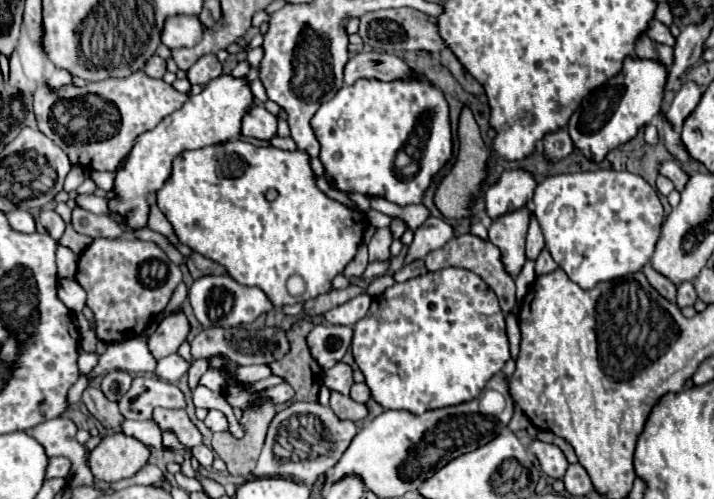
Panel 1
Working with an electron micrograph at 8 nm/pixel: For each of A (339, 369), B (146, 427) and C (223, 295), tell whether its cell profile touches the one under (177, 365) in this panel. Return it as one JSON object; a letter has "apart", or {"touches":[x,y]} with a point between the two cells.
{"A":"apart","B":"apart","C":"apart"}

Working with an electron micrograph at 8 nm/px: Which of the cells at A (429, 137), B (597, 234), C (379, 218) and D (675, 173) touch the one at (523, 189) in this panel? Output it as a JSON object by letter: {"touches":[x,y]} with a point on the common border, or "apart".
{"A":"apart","B":{"touches":[533,191]},"C":"apart","D":"apart"}

